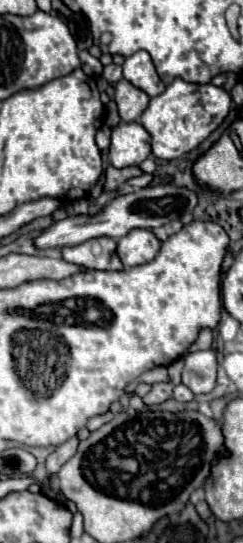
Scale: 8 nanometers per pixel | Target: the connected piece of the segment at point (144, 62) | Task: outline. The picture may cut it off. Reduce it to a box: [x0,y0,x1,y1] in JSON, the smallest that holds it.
[123,50,165,98]

